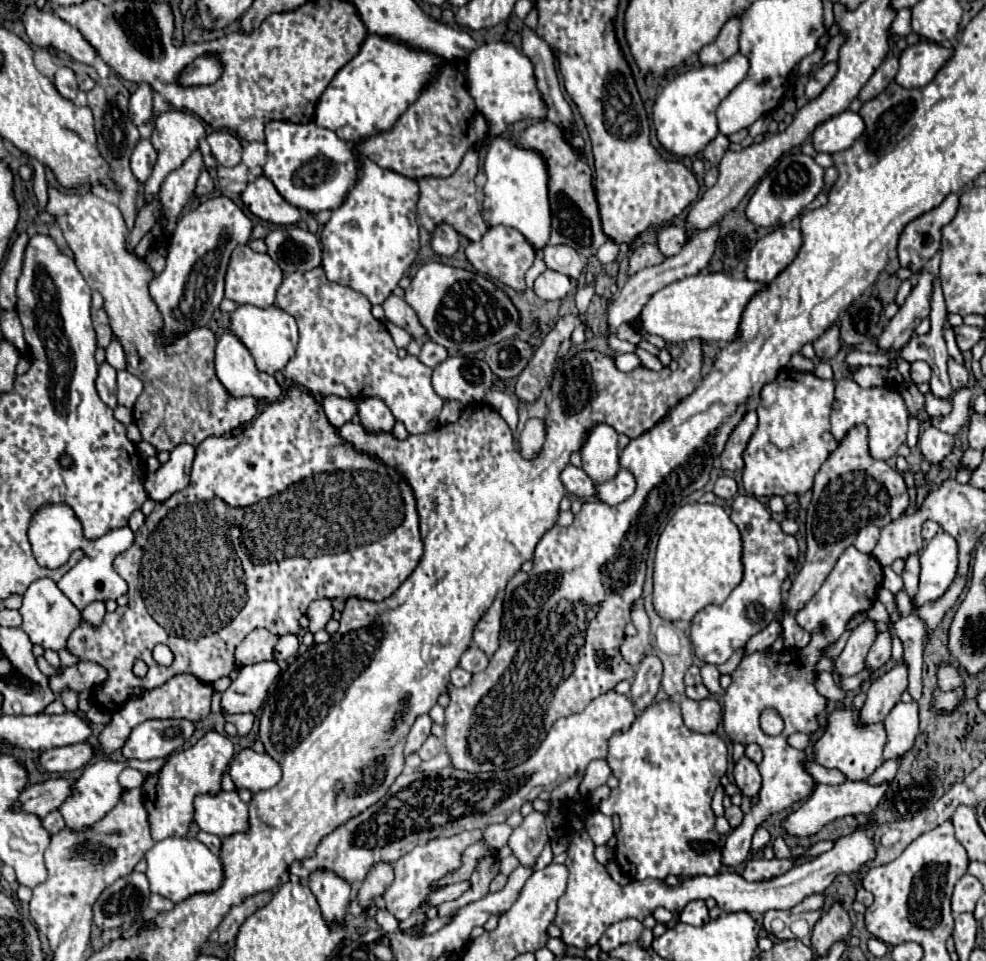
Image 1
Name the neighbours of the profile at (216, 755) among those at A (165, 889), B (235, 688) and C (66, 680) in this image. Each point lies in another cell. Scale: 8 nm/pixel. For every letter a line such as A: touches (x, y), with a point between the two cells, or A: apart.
A: touches (170, 837)
B: apart
C: apart

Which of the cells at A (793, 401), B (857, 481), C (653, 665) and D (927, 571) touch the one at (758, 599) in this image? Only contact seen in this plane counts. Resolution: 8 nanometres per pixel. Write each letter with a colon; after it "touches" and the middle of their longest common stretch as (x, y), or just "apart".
A: touches (752, 495)
B: touches (780, 607)
C: apart
D: apart

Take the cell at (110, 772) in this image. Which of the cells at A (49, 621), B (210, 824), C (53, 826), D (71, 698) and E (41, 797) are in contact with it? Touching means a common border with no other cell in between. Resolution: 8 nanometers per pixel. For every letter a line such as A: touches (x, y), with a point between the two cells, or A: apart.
A: apart
B: apart
C: touches (62, 817)
D: apart
E: touches (69, 796)

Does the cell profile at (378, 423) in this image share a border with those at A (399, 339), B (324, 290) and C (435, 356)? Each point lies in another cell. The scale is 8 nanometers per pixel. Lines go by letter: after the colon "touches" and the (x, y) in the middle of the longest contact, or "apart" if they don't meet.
A: apart
B: touches (384, 402)
C: apart

